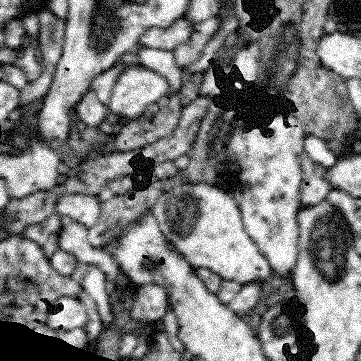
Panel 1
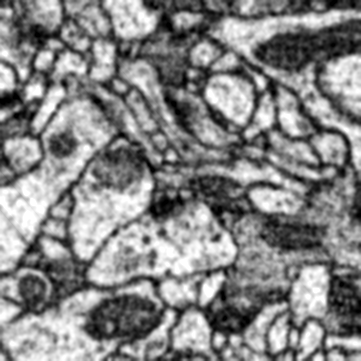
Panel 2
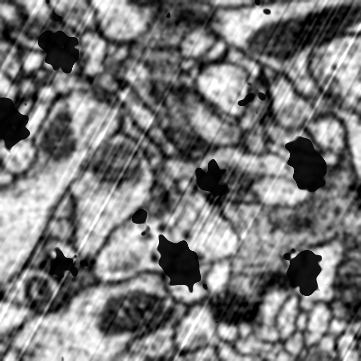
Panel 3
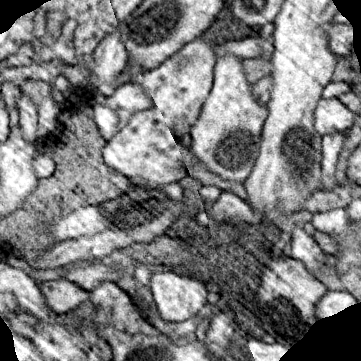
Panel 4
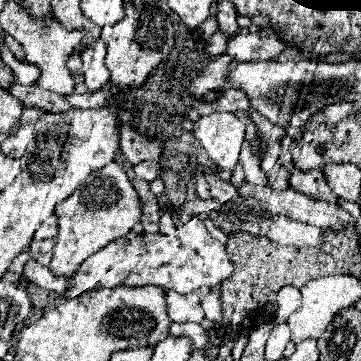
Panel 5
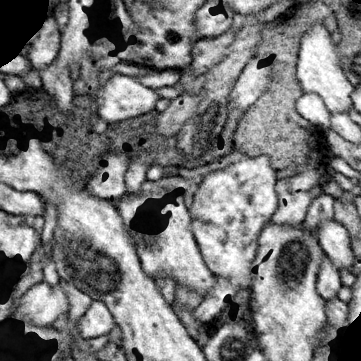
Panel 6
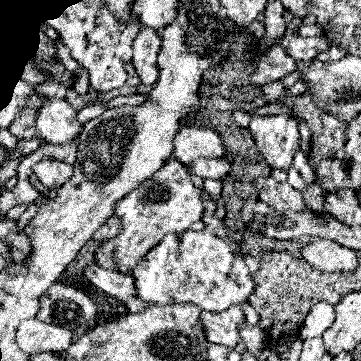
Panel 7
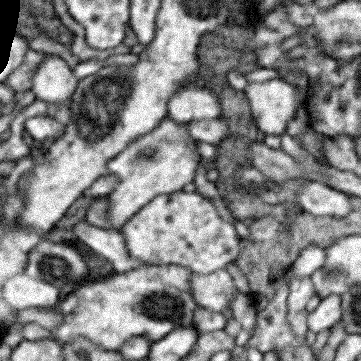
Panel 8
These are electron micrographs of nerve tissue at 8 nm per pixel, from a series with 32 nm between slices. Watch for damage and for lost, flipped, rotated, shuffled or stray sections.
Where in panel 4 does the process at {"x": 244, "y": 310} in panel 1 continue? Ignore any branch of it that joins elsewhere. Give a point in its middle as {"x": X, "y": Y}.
{"x": 245, "y": 48}

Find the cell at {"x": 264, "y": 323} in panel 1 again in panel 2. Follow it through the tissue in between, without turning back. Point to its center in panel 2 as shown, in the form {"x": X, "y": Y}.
{"x": 30, "y": 287}

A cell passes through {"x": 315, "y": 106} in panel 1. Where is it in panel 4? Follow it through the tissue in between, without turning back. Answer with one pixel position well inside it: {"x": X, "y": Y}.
{"x": 80, "y": 177}

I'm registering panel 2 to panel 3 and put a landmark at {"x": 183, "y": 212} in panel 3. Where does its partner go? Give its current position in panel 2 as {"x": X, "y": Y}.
{"x": 183, "y": 219}

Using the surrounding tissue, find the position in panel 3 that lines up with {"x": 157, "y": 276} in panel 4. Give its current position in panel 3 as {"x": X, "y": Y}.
{"x": 237, "y": 114}

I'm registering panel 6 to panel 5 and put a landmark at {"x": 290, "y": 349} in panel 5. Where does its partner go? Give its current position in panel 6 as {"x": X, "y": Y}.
{"x": 358, "y": 119}

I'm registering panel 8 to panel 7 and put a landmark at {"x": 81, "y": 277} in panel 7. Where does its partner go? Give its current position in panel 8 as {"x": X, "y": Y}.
{"x": 69, "y": 234}

